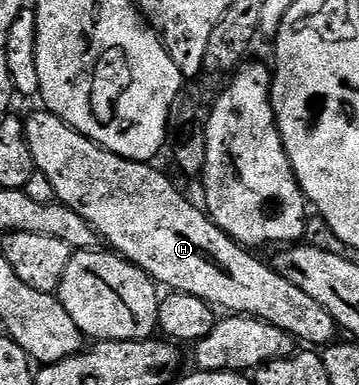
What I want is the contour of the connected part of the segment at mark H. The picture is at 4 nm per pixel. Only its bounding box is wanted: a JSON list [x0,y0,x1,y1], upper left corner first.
[24,108,338,348]

